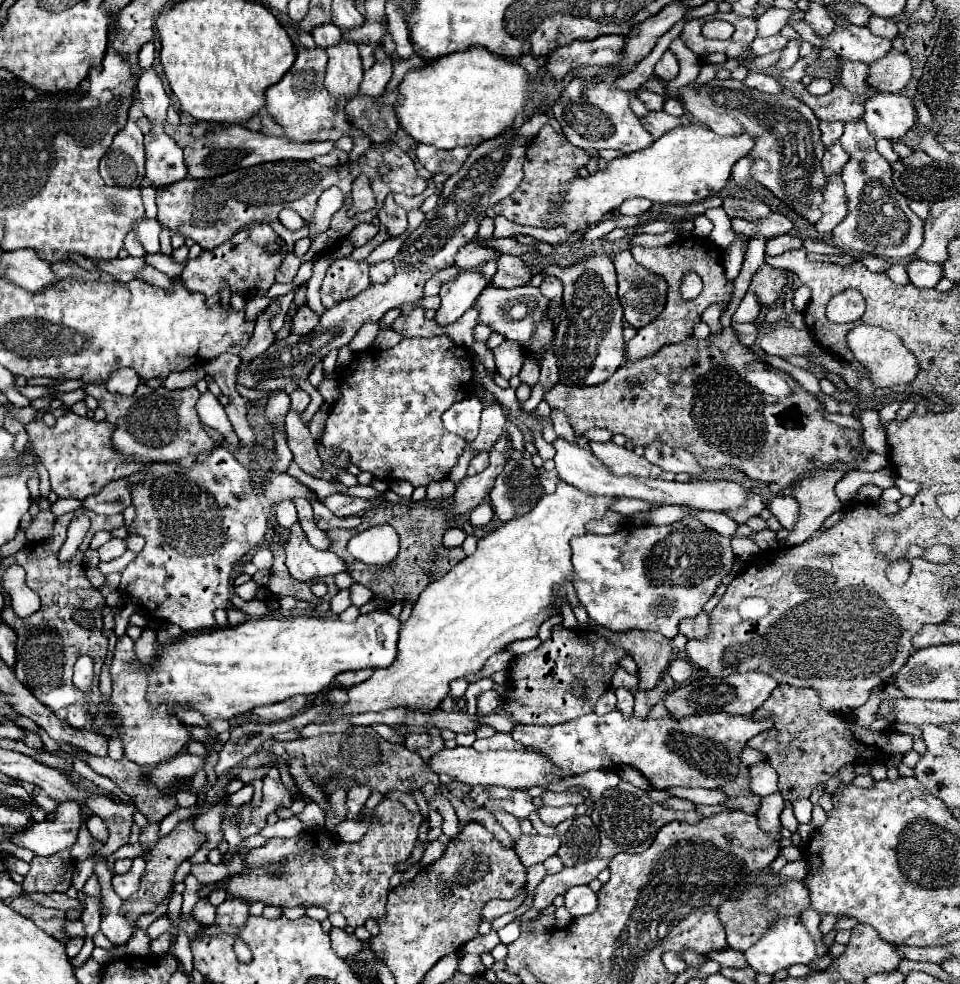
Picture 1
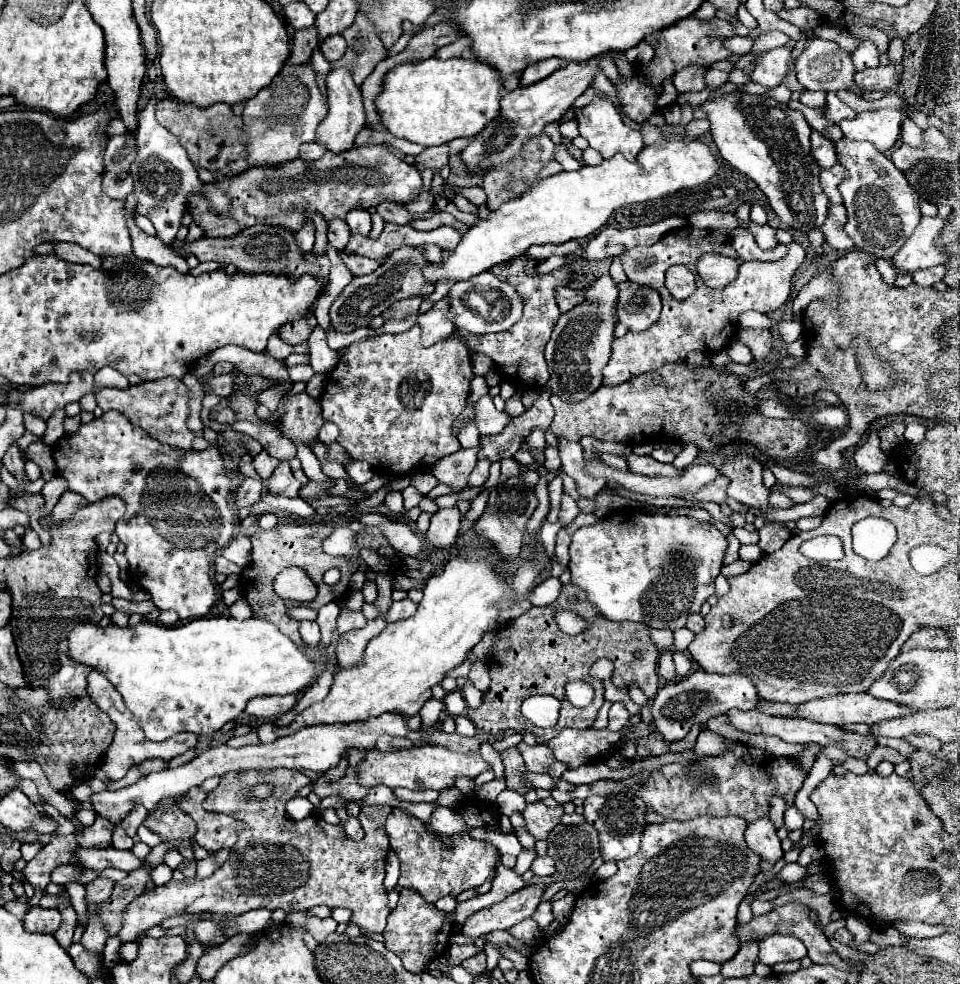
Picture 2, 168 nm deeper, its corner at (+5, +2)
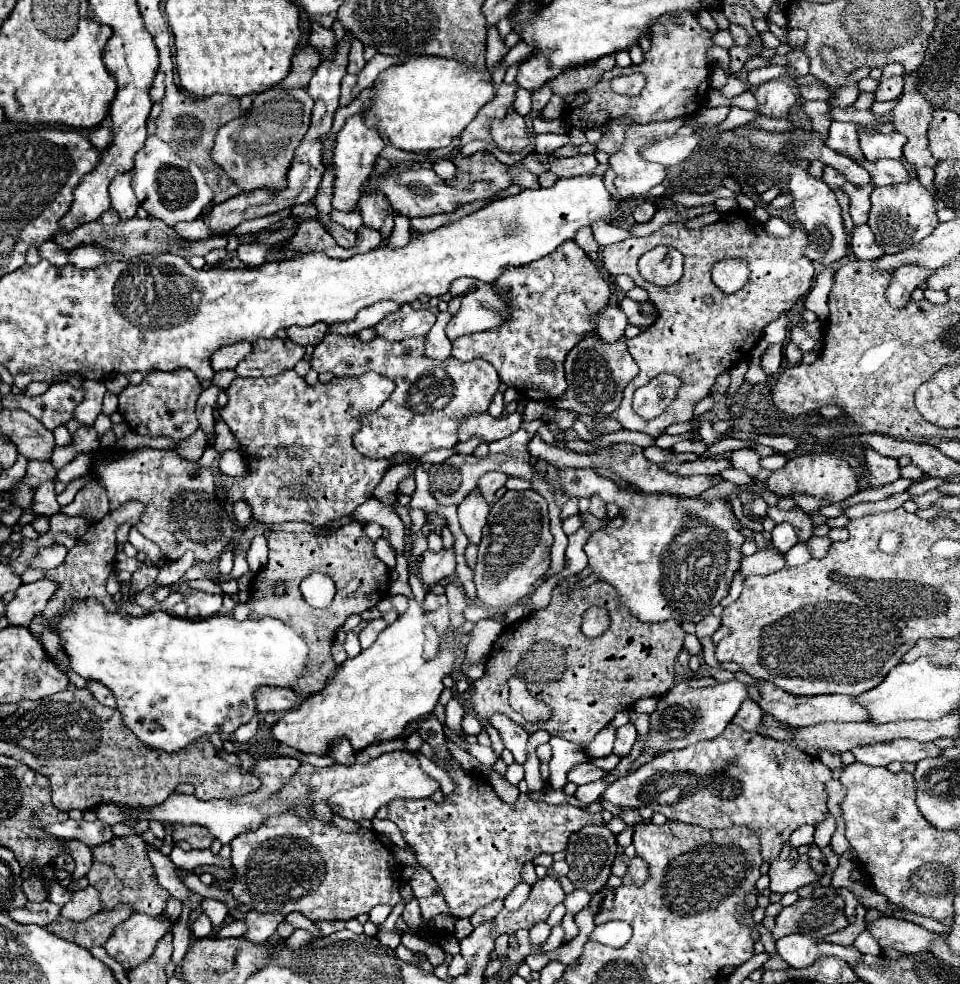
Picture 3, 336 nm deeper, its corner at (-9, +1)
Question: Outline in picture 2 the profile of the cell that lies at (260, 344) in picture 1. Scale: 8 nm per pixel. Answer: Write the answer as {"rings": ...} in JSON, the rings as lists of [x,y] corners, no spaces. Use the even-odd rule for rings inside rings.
{"rings":[[[234,368],[230,374],[224,374],[224,376],[214,376],[210,382],[204,384],[204,390],[220,396],[230,396],[234,392],[234,378],[238,374],[242,374],[240,368]]]}

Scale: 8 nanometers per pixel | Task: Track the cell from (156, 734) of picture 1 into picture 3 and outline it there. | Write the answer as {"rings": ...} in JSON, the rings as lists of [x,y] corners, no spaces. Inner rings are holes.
{"rings":[[[88,681],[88,687],[86,689],[94,695],[94,699],[98,703],[104,703],[106,707],[116,707],[116,697],[112,695],[112,691],[108,691],[108,687],[100,685],[98,681]]]}

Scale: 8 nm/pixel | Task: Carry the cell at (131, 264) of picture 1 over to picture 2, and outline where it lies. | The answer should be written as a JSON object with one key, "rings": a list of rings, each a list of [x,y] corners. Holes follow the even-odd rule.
{"rings":[[[58,242],[54,246],[54,252],[56,256],[60,256],[62,260],[68,260],[68,262],[76,262],[76,264],[90,264],[94,266],[96,270],[102,268],[102,258],[92,254],[90,250],[82,248],[82,246],[74,246],[74,244],[68,244],[68,242]]]}

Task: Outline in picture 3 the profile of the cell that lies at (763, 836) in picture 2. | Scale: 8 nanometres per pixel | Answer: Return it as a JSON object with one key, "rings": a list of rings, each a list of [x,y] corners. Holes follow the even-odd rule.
{"rings":[[[770,861],[770,891],[774,893],[794,893],[798,891],[800,887],[808,885],[808,883],[814,883],[814,881],[820,881],[822,875],[816,875],[814,869],[808,865],[808,863],[802,863],[802,861]]]}

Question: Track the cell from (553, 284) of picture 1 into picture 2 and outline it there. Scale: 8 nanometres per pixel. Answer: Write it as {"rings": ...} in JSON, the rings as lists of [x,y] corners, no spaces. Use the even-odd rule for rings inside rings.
{"rings":[[[558,286],[554,294],[556,294],[556,302],[560,306],[560,312],[568,312],[572,306],[576,306],[582,300],[580,294],[568,286]]]}

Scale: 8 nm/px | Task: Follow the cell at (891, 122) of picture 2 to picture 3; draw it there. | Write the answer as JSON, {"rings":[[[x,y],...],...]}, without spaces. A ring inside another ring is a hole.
{"rings":[[[860,133],[860,149],[870,163],[878,159],[902,159],[902,147],[906,145],[906,137],[902,133],[888,135],[870,135]]]}

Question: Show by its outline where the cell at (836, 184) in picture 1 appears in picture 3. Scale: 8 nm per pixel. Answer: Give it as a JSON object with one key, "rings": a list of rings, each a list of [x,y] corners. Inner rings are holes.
{"rings":[[[868,225],[854,227],[854,231],[852,231],[852,243],[850,245],[852,245],[852,253],[858,259],[878,259],[884,253],[882,247],[876,245],[872,229]]]}

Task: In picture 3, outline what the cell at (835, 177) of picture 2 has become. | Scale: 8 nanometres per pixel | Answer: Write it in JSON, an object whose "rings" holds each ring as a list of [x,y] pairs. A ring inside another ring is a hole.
{"rings":[[[846,183],[842,187],[848,197],[850,197],[850,215],[854,219],[854,225],[864,225],[868,221],[868,211],[870,211],[870,193],[874,189],[874,185],[866,185],[866,187],[854,187],[852,183]]]}

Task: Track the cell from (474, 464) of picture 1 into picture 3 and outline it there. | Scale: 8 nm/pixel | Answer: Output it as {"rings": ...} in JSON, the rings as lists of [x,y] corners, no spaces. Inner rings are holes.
{"rings":[[[486,473],[486,475],[482,475],[482,477],[478,479],[480,493],[484,495],[484,499],[486,499],[488,503],[492,503],[494,493],[496,493],[500,487],[504,487],[506,479],[508,479],[508,475],[504,475],[504,473]]]}

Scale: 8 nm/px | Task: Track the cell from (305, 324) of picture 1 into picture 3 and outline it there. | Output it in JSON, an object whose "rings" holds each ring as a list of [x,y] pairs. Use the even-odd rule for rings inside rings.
{"rings":[[[314,323],[310,327],[288,327],[286,333],[288,333],[288,339],[292,339],[294,343],[304,347],[310,347],[310,345],[314,347],[328,333],[328,323]]]}

